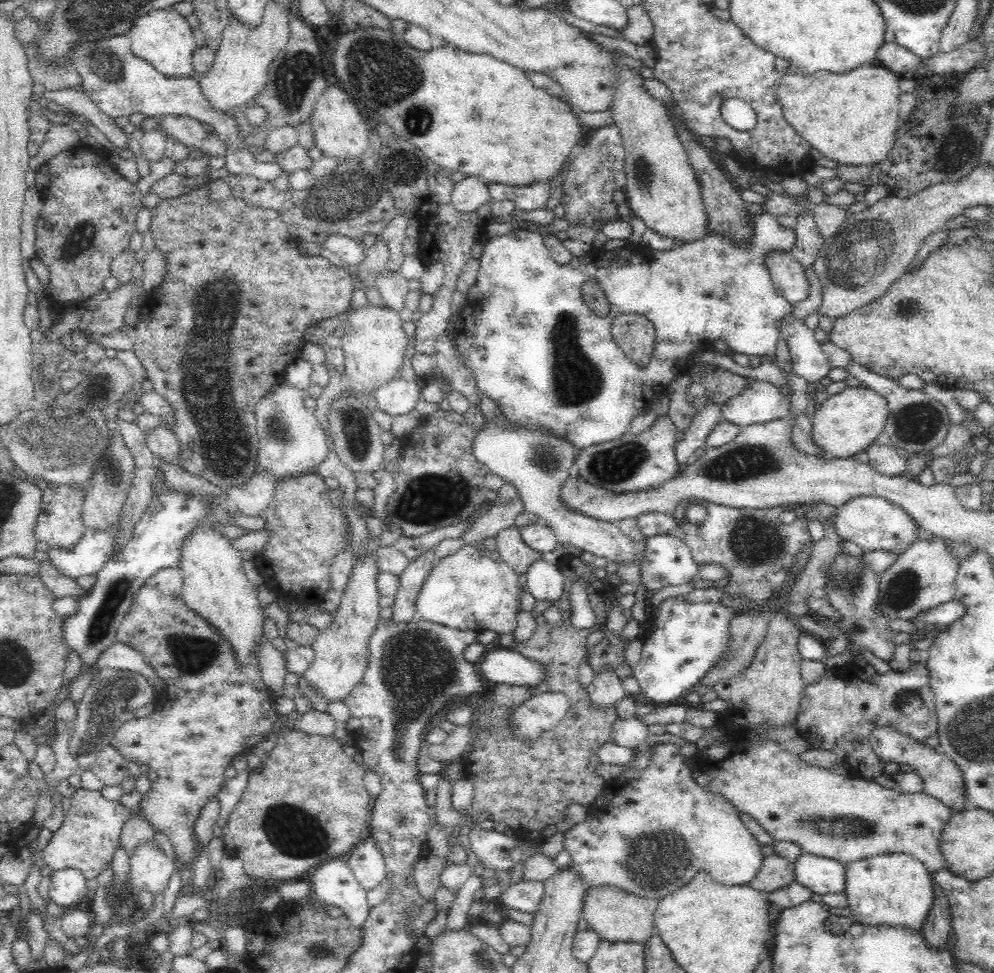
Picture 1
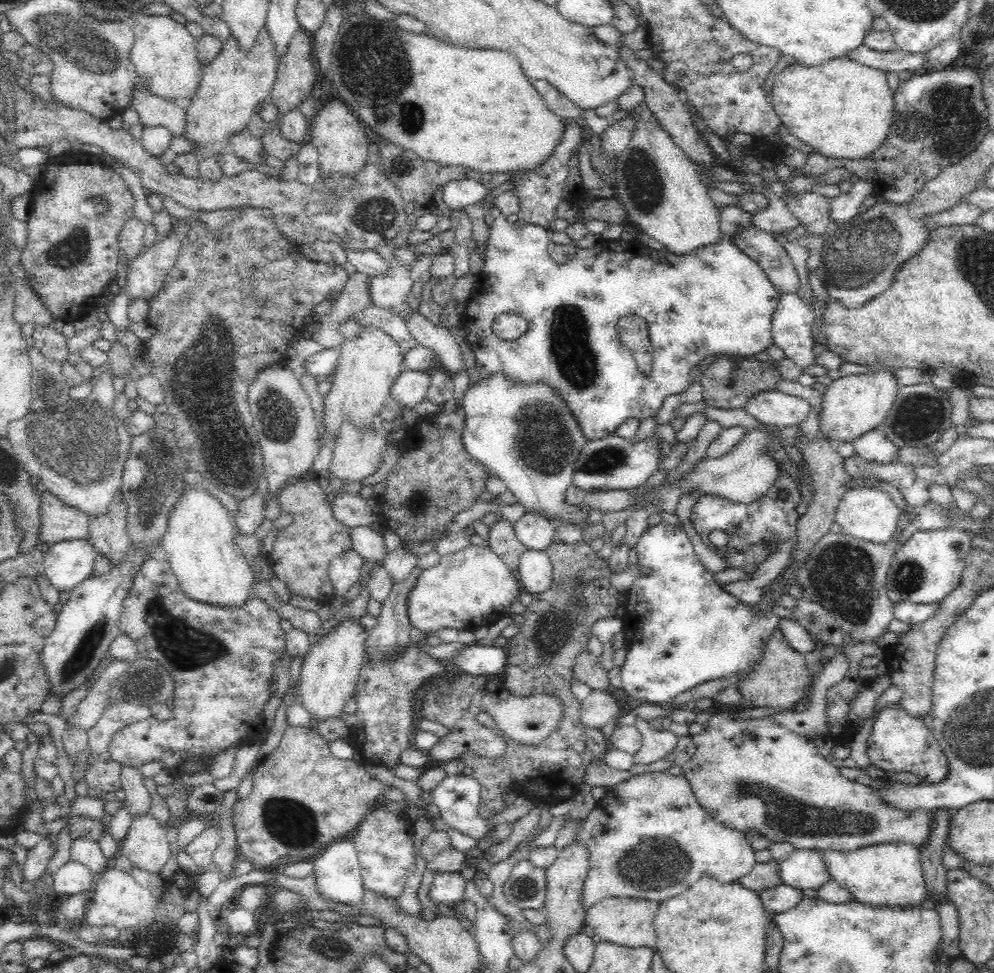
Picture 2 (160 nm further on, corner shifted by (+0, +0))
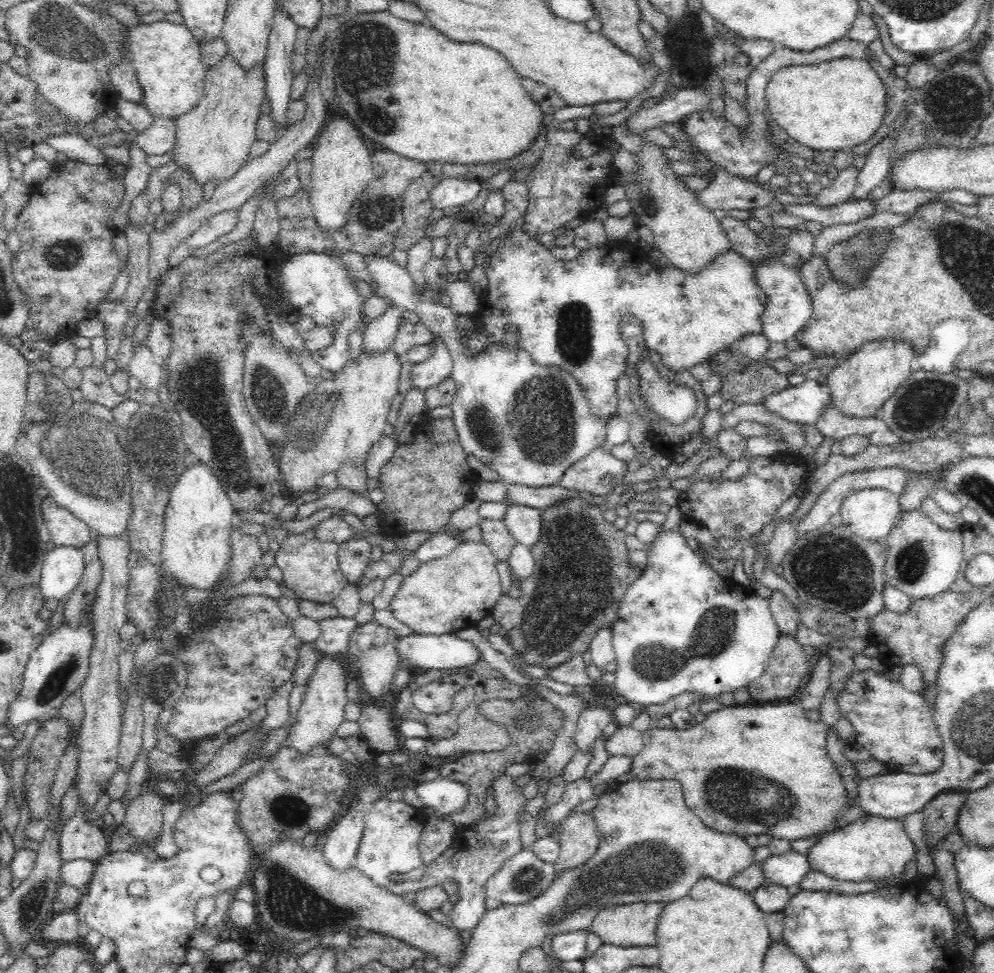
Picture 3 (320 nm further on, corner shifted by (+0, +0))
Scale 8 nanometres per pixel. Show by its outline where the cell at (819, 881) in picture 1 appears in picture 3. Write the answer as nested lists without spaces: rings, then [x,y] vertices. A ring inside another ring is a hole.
[[[792,850],[784,854],[771,854],[766,860],[756,864],[760,865],[767,883],[783,887],[797,885],[804,878],[804,874],[811,870],[806,854]]]

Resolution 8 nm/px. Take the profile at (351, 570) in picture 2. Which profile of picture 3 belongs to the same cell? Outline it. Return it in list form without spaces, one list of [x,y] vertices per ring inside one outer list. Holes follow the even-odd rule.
[[[360,535],[350,536],[339,544],[338,563],[349,584],[356,584],[371,560],[372,545]]]

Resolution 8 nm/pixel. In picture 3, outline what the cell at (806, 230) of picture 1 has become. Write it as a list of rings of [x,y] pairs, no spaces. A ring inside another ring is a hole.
[[[853,164],[844,170],[840,170],[838,175],[832,179],[830,186],[822,187],[817,194],[815,203],[818,206],[834,206],[838,202],[848,200],[856,188],[859,170]]]

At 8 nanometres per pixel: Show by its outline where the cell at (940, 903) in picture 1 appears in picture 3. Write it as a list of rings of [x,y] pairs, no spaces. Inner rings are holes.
[[[946,790],[940,792],[923,807],[925,814],[925,838],[927,844],[938,844],[940,838],[946,840],[956,829],[960,808],[963,807],[968,792]]]

